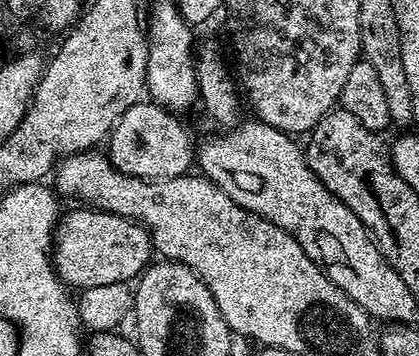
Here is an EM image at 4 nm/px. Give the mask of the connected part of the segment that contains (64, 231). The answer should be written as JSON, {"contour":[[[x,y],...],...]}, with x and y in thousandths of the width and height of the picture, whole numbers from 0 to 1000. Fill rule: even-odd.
{"contour":[[[186,584],[150,610],[124,671],[124,733],[138,784],[160,806],[198,817],[241,801],[308,795],[360,744],[363,660],[337,624],[289,612],[255,590]]]}

